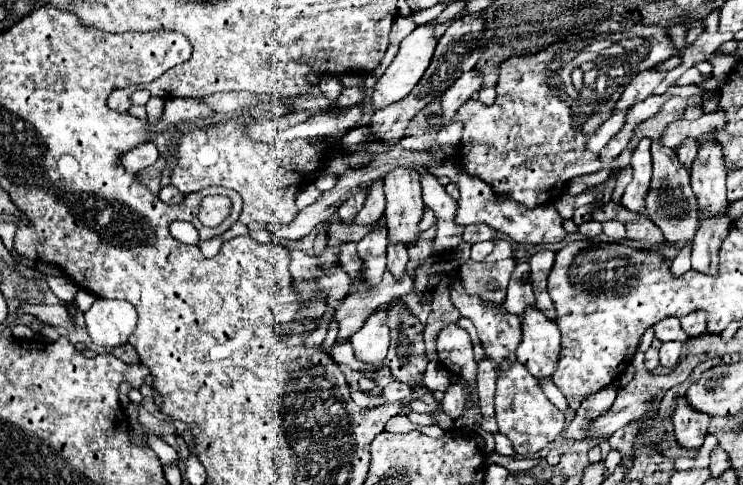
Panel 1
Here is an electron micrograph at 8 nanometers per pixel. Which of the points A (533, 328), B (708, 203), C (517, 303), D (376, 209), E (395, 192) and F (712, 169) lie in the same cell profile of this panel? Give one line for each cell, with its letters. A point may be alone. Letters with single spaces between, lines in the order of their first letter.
A
B F
C
D
E

